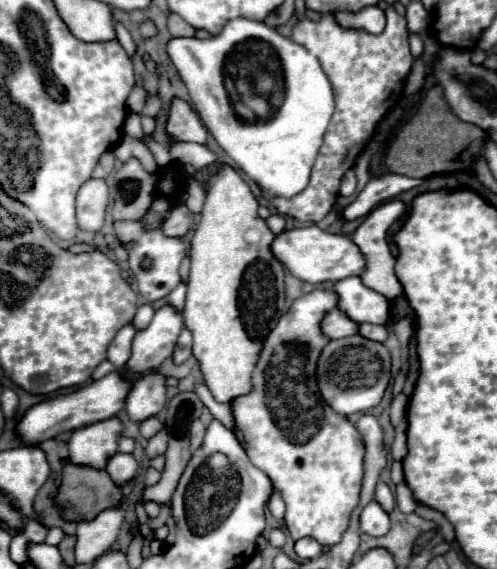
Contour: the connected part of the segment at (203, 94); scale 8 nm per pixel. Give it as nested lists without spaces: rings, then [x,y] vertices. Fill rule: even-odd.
[[[233,19],[217,37],[171,39],[169,57],[177,67],[181,79],[185,81],[203,125],[211,131],[221,149],[245,171],[245,175],[253,183],[257,183],[267,193],[287,199],[301,193],[307,187],[311,167],[315,163],[315,157],[323,143],[323,135],[335,109],[331,83],[323,73],[319,61],[307,49],[279,35],[265,23]],[[247,39],[257,39],[273,45],[279,53],[279,61],[283,67],[283,105],[267,123],[245,123],[243,119],[239,119],[229,103],[223,83],[225,57],[235,49],[237,43],[243,43]]]

